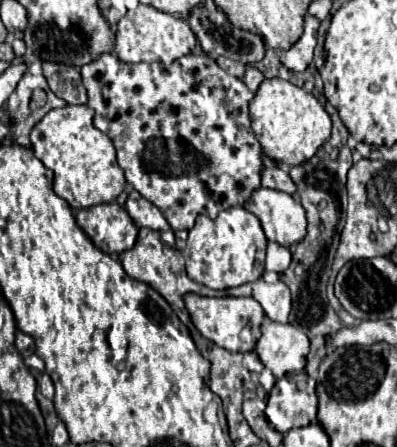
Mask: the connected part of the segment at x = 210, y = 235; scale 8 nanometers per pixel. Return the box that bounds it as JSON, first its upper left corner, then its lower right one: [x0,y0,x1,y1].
[182,206,268,290]

